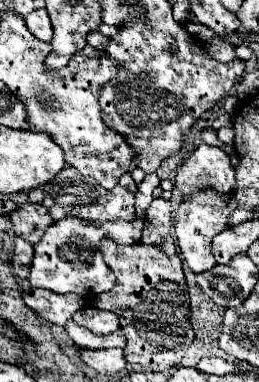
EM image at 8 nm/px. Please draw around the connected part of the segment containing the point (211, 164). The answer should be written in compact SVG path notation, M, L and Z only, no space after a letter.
M198 145L194 153L178 167L174 185L182 195L196 193L196 189L204 189L208 185L228 193L234 189L234 179L234 167L222 149Z

